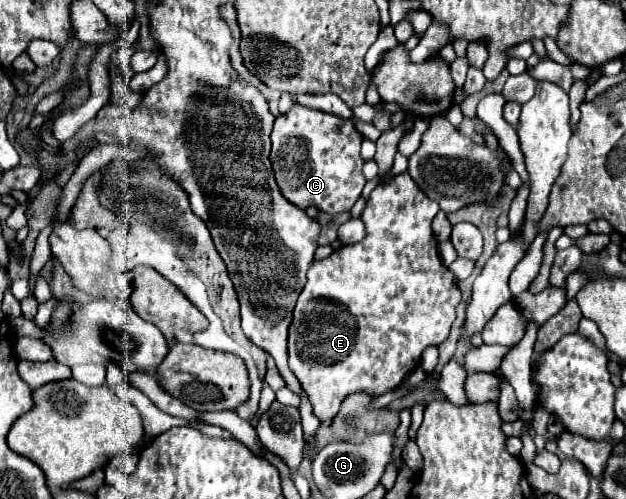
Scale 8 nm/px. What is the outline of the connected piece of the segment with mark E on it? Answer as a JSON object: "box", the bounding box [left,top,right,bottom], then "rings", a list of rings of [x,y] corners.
{"box":[287,172,461,422],"rings":[[[409,172],[391,176],[387,182],[375,186],[361,214],[361,220],[367,222],[367,236],[311,264],[307,284],[293,310],[287,344],[289,368],[301,382],[313,406],[313,414],[321,422],[331,420],[339,412],[341,400],[347,394],[367,390],[379,396],[399,386],[405,376],[419,366],[421,352],[431,344],[441,344],[449,336],[461,294],[455,286],[455,276],[443,266],[437,252],[431,230],[437,212],[439,204],[419,190]]]}

